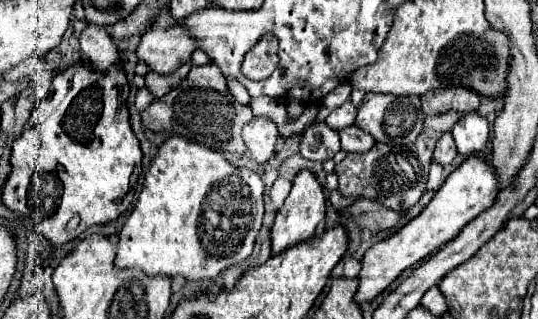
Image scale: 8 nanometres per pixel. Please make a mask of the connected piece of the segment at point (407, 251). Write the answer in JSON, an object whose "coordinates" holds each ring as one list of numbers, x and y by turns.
{"coordinates":[[469,157,463,161,443,183,443,187,435,193,431,203,419,213,415,219,411,219,405,227,401,227,397,233,393,233,389,239,383,239,367,249,363,261,361,261,361,273,359,273,359,287,353,297,355,303,373,301,379,293,383,293,407,267,413,267,427,255,439,251,445,243,449,243,461,229,473,221,479,213,487,211,495,197,497,197,497,175,491,171,491,163]]}

